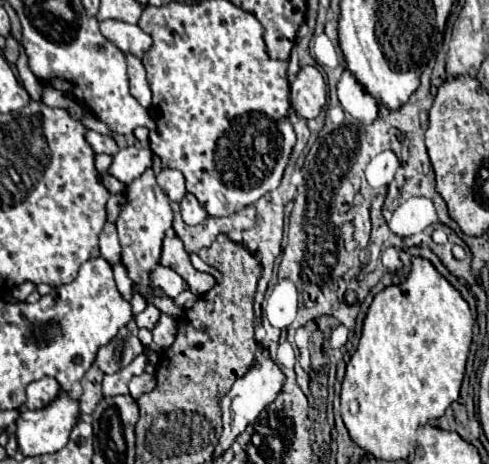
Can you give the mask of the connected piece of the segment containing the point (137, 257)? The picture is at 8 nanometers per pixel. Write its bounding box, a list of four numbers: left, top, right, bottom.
[115,169,183,319]

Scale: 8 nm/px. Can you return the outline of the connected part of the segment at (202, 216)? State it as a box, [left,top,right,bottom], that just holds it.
[181,193,207,225]

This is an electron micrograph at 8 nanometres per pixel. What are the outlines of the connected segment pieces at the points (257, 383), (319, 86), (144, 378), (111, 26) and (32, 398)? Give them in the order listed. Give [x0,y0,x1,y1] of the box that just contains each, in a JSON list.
[[219,349,285,445],[291,67,327,119],[129,373,155,399],[99,19,151,59],[27,377,61,409]]

